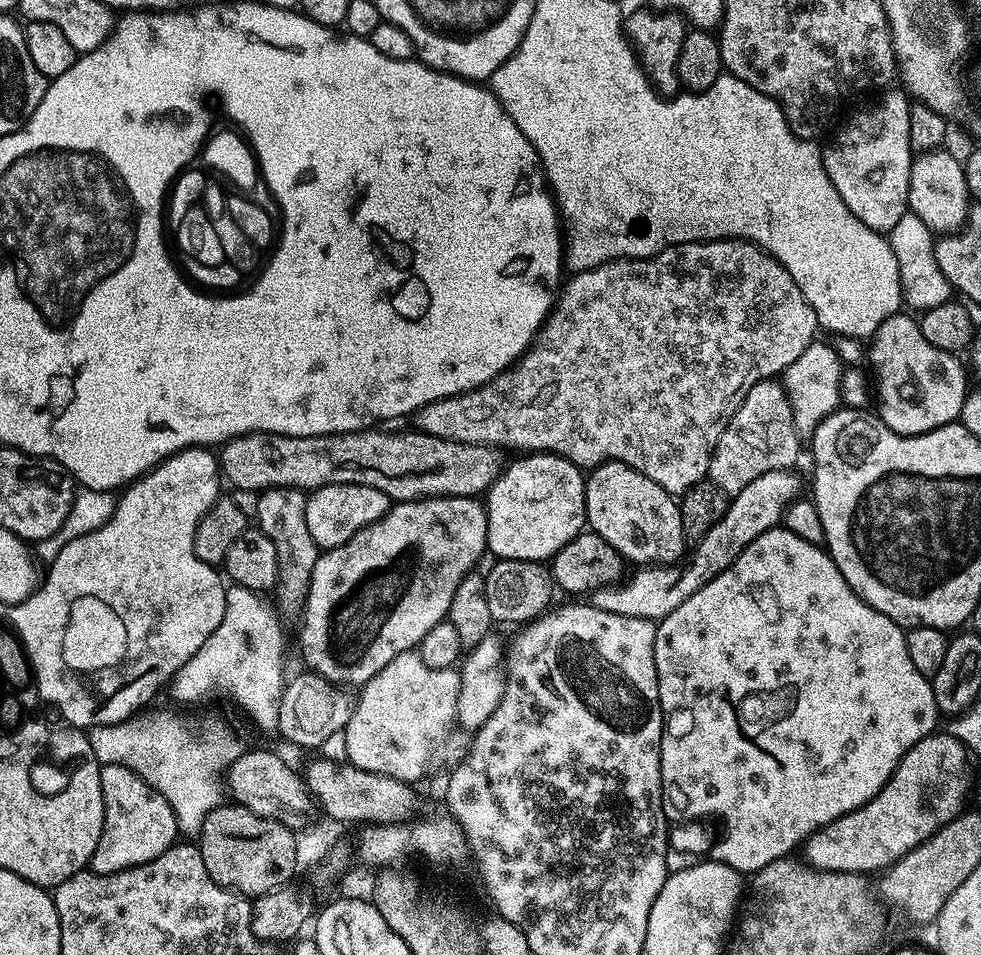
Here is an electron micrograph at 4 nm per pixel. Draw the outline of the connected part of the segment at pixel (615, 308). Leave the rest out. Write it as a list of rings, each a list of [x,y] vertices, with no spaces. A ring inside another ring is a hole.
[[[705,240],[703,244],[675,244],[672,248],[663,248],[657,256],[650,256],[647,260],[610,260],[597,268],[575,273],[571,279],[569,284],[567,281],[559,289],[554,307],[544,327],[536,333],[531,348],[513,367],[474,390],[430,402],[418,409],[414,413],[415,427],[434,438],[450,442],[497,450],[517,448],[520,454],[561,456],[581,470],[591,470],[605,460],[617,460],[646,474],[646,478],[658,482],[662,490],[679,498],[707,477],[712,449],[752,387],[763,380],[779,377],[792,365],[794,358],[798,358],[798,354],[802,354],[802,350],[806,350],[806,346],[817,339],[816,315],[798,290],[794,278],[790,278],[790,274],[777,260],[747,240]]]

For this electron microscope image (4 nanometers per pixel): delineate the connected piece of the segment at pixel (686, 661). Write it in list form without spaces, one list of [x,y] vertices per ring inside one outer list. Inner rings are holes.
[[[777,526],[766,530],[729,568],[722,570],[702,590],[690,594],[678,610],[656,624],[654,662],[658,674],[660,708],[664,711],[664,733],[660,739],[660,785],[664,818],[669,822],[703,821],[706,816],[717,816],[724,823],[724,833],[719,833],[713,843],[710,856],[717,864],[730,866],[741,874],[761,872],[767,864],[783,860],[799,849],[804,841],[824,825],[858,810],[870,798],[886,786],[894,774],[898,762],[924,736],[937,731],[938,709],[931,679],[922,674],[910,662],[906,650],[905,629],[902,629],[886,614],[874,610],[858,596],[842,578],[838,566],[821,545],[798,538],[788,528]]]

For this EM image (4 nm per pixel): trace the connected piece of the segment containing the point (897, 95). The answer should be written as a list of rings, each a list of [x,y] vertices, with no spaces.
[[[888,90],[883,93],[882,99],[884,104],[876,104],[873,108],[864,108],[857,116],[852,116],[848,120],[848,125],[829,142],[828,148],[823,149],[824,165],[826,166],[826,174],[830,178],[830,182],[834,182],[834,190],[838,190],[838,194],[842,194],[842,202],[846,202],[846,206],[850,206],[850,214],[854,214],[854,218],[861,220],[866,226],[870,226],[875,232],[887,234],[891,232],[893,226],[898,222],[898,218],[902,218],[902,214],[908,211],[908,191],[910,190],[910,170],[912,169],[912,161],[914,153],[910,146],[910,110],[912,104],[909,97],[903,91]]]

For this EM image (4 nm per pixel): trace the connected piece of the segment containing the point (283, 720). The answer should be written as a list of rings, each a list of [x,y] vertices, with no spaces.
[[[301,671],[301,676],[296,676],[287,681],[280,703],[279,735],[284,735],[292,744],[300,748],[323,749],[324,743],[330,734],[335,734],[350,722],[353,701],[347,691],[341,690],[337,685],[323,680],[321,676],[310,671]]]

